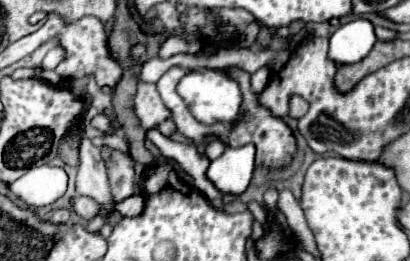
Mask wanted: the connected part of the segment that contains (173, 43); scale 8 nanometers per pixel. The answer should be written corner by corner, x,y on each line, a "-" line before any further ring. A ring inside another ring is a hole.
168,35
162,43
160,43
160,49
158,49
158,57
160,59
168,59
168,57
172,57
172,55
176,55
176,53
198,53
202,49
202,45
198,43
198,41
194,41
194,43
186,43
184,39
180,39
180,37
176,37
176,35

